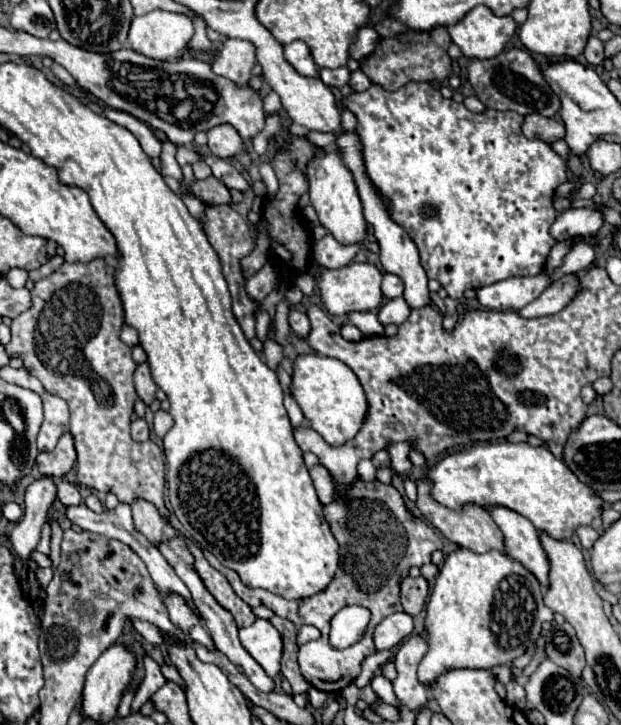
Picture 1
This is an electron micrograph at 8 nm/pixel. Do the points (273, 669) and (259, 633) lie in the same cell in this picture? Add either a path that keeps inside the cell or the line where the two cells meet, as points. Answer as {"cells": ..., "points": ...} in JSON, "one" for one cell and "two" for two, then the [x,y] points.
{"cells":"one","points":[[260,657]]}

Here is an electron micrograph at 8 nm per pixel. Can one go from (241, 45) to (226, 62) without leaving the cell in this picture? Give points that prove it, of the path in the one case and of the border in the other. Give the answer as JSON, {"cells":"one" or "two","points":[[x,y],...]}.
{"cells":"one","points":[[233,55]]}

